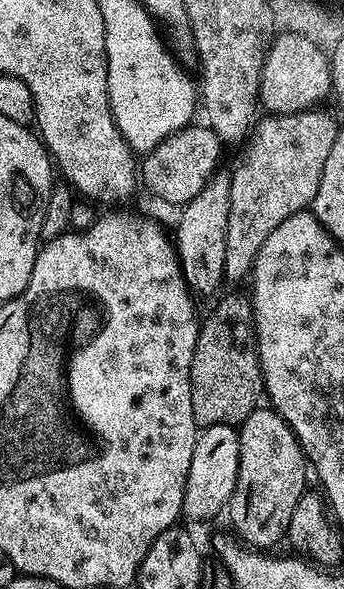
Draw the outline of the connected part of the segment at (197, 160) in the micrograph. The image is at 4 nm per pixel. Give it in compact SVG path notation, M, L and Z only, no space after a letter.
M193 123L172 133L158 147L143 154L142 185L168 205L183 207L202 191L214 174L221 168L220 147L222 140L204 123Z

